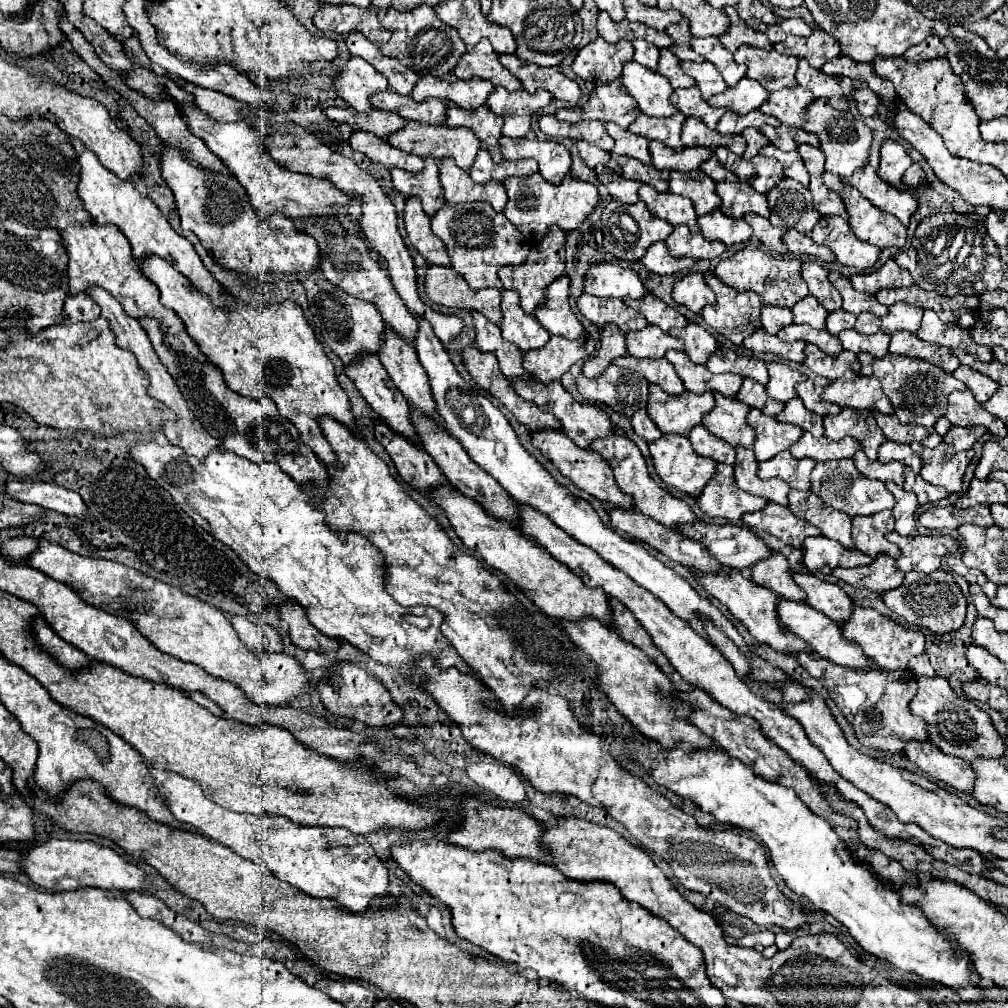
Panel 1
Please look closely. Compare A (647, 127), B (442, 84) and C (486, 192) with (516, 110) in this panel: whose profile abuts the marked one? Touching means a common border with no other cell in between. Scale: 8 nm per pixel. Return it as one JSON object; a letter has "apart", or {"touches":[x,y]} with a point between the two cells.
{"A":"apart","B":{"touches":[489,96]},"C":"apart"}

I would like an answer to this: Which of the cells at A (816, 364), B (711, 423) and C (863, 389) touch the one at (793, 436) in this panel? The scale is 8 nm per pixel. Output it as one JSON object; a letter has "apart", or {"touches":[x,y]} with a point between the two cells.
{"A":"apart","B":{"touches":[751,427]},"C":"apart"}

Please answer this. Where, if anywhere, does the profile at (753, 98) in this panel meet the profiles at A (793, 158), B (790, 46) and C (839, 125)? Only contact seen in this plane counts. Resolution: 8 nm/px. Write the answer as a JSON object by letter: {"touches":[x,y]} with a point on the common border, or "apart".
{"A":"apart","B":"apart","C":"apart"}

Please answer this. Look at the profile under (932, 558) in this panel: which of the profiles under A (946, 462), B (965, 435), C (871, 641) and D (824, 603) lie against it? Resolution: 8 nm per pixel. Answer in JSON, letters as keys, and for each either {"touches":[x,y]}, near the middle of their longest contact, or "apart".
{"A":"apart","B":"apart","C":"apart","D":"apart"}

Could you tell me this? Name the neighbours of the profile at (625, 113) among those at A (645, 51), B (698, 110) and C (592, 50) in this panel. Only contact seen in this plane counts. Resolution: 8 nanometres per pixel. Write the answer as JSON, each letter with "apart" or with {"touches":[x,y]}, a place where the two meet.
{"A":"apart","B":"apart","C":{"touches":[608,83]}}

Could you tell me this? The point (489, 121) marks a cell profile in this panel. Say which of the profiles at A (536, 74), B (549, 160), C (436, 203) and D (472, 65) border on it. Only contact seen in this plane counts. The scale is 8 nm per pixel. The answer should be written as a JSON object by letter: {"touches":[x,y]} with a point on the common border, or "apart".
{"A":"apart","B":{"touches":[499,147]},"C":"apart","D":"apart"}

